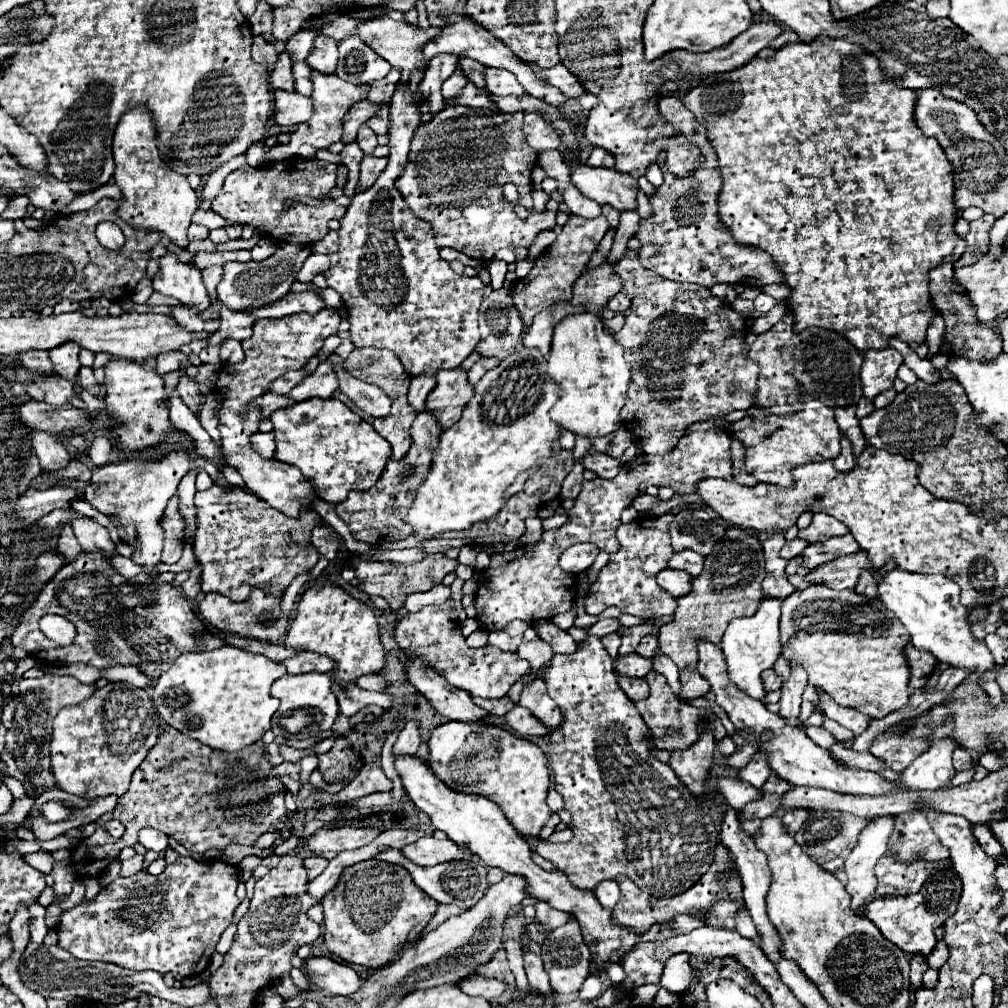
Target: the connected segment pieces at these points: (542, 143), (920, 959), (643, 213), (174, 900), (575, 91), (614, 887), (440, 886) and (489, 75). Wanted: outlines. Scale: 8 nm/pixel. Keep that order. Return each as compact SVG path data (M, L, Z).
M525 113L523 133L525 133L527 143L529 143L535 151L559 149L559 145L561 145L557 133L551 129L551 125L549 125L539 113Z
M915 955L911 959L911 985L915 989L919 989L923 985L923 973L927 971L927 967L929 965L927 965L927 961L925 961L923 955Z
M639 190L637 195L637 211L641 219L646 219L652 215L652 207L645 193Z
M171 847L165 851L167 867L161 875L147 875L139 871L133 877L117 877L107 889L103 889L95 901L83 901L71 911L63 911L57 927L59 947L67 949L73 957L83 961L115 963L133 971L157 971L161 975L171 973L175 979L201 975L211 961L215 945L221 933L231 925L233 911L239 905L235 889L239 885L239 871L225 861L203 863L193 857L181 857Z
M563 63L547 69L547 73L541 69L541 75L543 75L543 81L559 87L567 97L581 97L581 95L587 93L587 91L583 89L581 81L579 81Z
M615 879L601 881L601 883L593 889L593 893L595 893L595 897L599 899L599 903L601 903L603 907L607 907L607 909L613 909L613 907L617 905L619 897L621 897L621 893L619 893L619 885L617 885Z
M389 849L377 855L379 861L389 861L389 863L397 863L401 867L405 867L415 885L425 891L429 897L433 897L437 903L453 903L461 909L469 909L471 905L475 905L487 891L487 869L481 861L449 861L449 863L441 863L435 867L421 867L411 863L407 857L403 857L403 853L399 849Z
M485 67L485 89L491 95L523 95L525 89L517 81L517 77L509 71L495 69L495 67Z

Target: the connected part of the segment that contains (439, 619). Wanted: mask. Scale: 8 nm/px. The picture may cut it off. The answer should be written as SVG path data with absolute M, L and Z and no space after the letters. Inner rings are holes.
M451 601L443 605L423 607L419 613L411 613L403 617L395 629L395 641L403 649L403 653L423 657L441 677L445 677L455 689L463 689L469 695L499 699L505 697L513 683L531 673L531 663L521 659L517 653L501 651L493 645L485 645L481 649L467 647L459 623L451 621Z

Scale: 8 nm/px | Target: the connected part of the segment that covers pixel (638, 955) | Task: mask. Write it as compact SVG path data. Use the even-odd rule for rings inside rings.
M657 939L657 941L643 941L643 943L639 943L639 947L635 949L635 951L629 951L629 957L625 957L623 961L621 961L621 967L625 969L625 973L627 973L627 979L625 979L625 983L629 983L629 987L631 985L647 985L647 983L657 983L659 979L661 979L661 973L663 973L663 965L653 957L653 951L655 951L655 943L659 943L661 939Z

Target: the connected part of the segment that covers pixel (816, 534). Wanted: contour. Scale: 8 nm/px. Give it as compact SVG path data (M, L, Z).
M813 513L811 525L807 529L799 529L797 537L805 539L809 543L819 543L819 541L827 541L829 537L841 537L847 533L849 533L849 529L835 517L831 517L827 513Z

